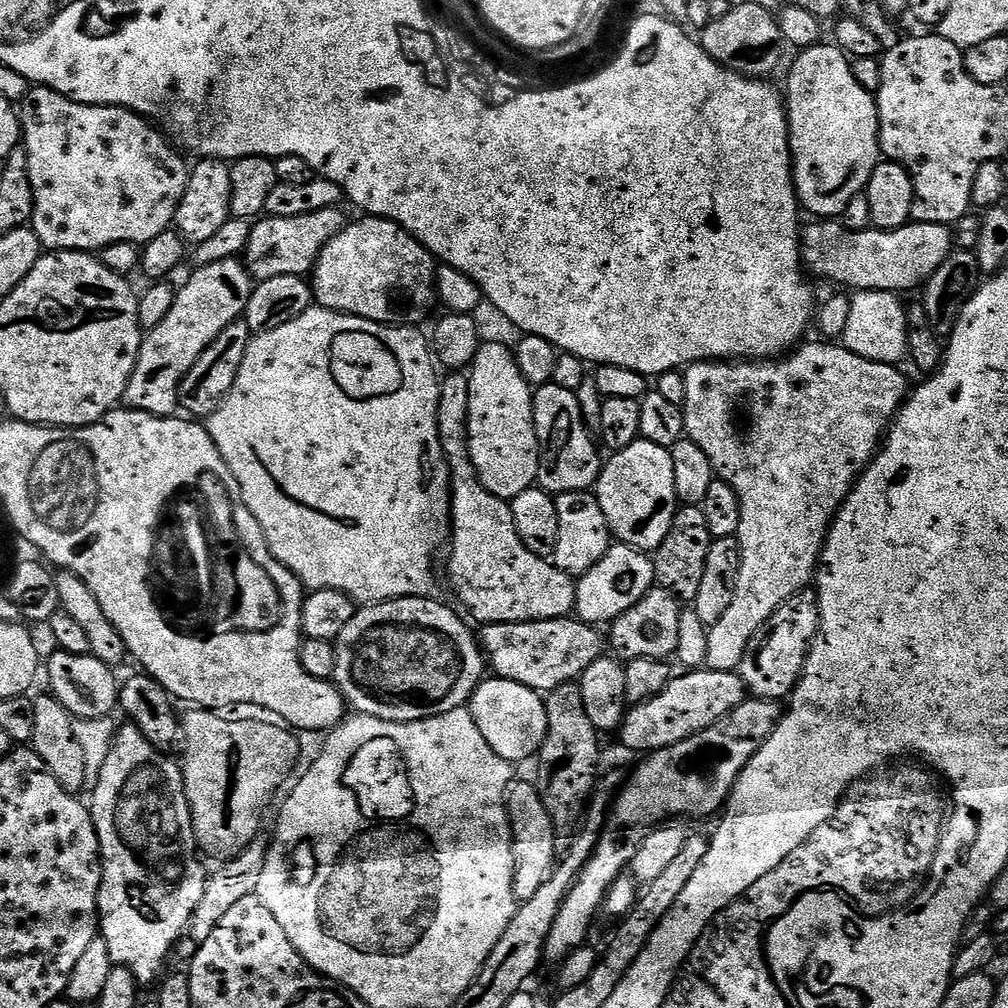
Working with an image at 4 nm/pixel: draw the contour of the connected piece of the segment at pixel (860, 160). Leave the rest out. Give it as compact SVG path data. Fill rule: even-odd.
M819 42L797 55L786 91L796 199L805 213L813 212L816 218L843 217L848 203L867 189L870 174L882 163L875 95L858 86L849 57L828 44Z

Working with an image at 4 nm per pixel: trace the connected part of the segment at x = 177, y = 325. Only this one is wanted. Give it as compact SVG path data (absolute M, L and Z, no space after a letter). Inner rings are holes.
M239 259L214 262L195 270L197 272L184 285L179 285L170 314L166 314L166 319L160 325L154 326L140 341L138 362L134 366L134 374L130 374L130 382L126 386L123 399L123 403L133 412L145 412L155 416L173 415L180 402L180 383L184 376L190 374L194 362L198 362L198 358L212 345L214 338L218 338L218 334L222 334L226 326L243 317L250 302L254 281Z

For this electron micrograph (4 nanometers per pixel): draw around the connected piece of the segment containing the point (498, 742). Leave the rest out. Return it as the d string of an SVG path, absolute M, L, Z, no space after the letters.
M493 675L485 678L472 689L470 711L478 730L486 738L486 742L498 754L511 764L525 757L531 759L538 751L546 732L545 699L541 693L534 691L522 683Z

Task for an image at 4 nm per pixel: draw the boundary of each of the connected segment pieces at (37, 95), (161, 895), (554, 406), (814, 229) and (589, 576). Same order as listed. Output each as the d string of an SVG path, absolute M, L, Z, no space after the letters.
M43 86L33 87L24 97L22 107L24 107L24 112L22 108L18 116L22 129L22 147L28 151L28 173L30 174L30 184L34 190L34 210L30 227L33 232L38 234L41 245L45 249L53 252L91 252L96 254L100 249L115 244L143 246L154 238L158 238L158 234L169 231L173 227L178 202L182 202L182 194L188 185L190 168L187 163L184 165L183 158L185 159L185 157L169 143L163 131L157 130L145 117L139 116L137 112L131 112L129 108L117 108L110 104L79 104L71 100L69 96L63 96L54 89Z
M128 722L125 725L121 732L119 729L115 733L112 749L110 754L106 754L106 762L102 766L102 774L91 789L92 800L90 799L90 807L92 809L92 821L96 827L98 842L100 843L100 893L98 894L100 923L98 926L106 938L107 945L110 946L110 956L113 965L129 968L134 974L137 984L147 986L147 984L152 983L152 985L155 985L161 979L162 973L165 971L164 963L167 962L168 955L170 957L173 955L178 939L183 935L184 929L187 927L188 919L192 917L193 910L198 906L198 902L202 900L206 868L204 872L203 866L200 865L201 853L198 851L196 831L192 829L192 811L188 805L188 795L184 793L184 773L181 765L177 761L175 764L168 757L168 754L165 754L155 744L152 744L146 734L136 727L135 724Z
M554 383L544 384L535 389L532 409L536 437L540 443L540 469L536 475L536 484L553 494L589 491L600 477L602 455L593 433L583 422L576 393L562 390L562 386Z
M812 222L802 232L802 264L809 273L813 272L822 279L832 279L836 284L845 284L851 290L859 291L884 291L895 294L903 294L911 288L919 289L928 283L928 279L946 262L946 258L954 251L954 232L947 224L922 224L909 222L904 227L893 232L881 232L879 230L865 230L862 232L850 232L839 230L836 232L835 223Z
M613 542L608 545L608 553L576 580L575 615L593 626L599 625L599 620L611 622L641 600L655 584L653 557L647 551Z

